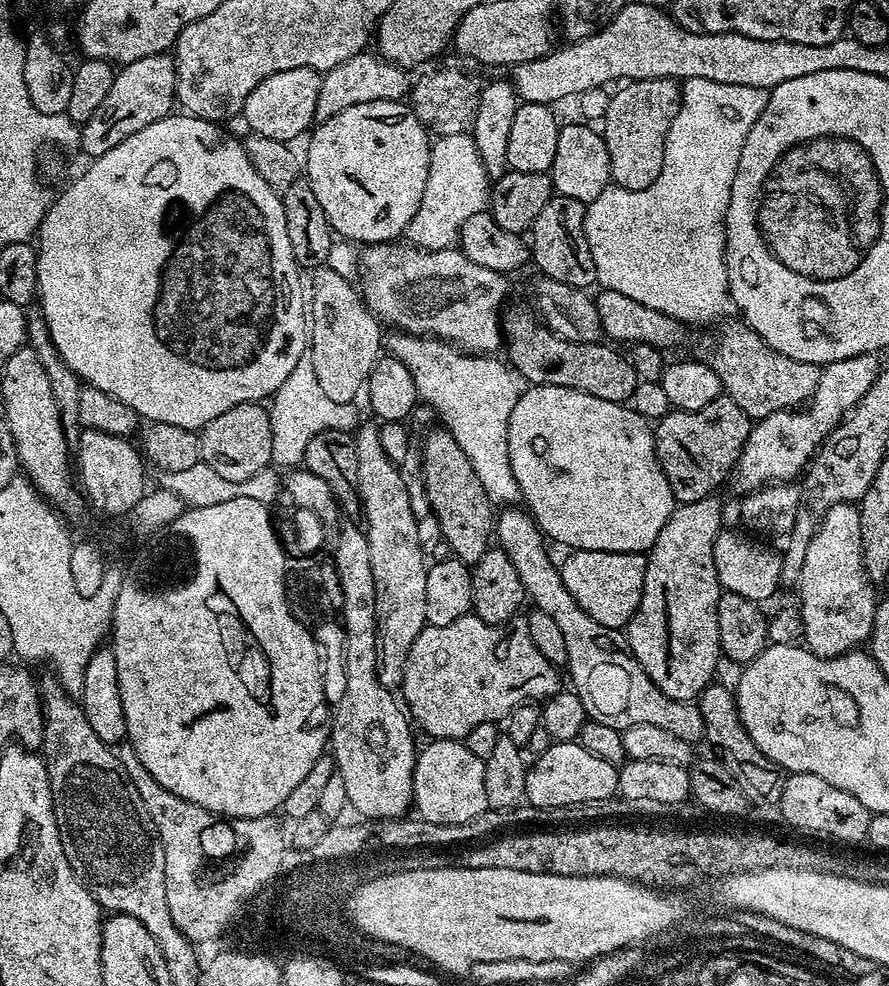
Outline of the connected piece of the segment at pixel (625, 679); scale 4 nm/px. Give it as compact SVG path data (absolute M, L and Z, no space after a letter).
M508 506L501 512L504 513L501 516L499 513L494 520L495 543L510 558L510 562L514 562L514 568L518 570L518 576L522 578L522 586L527 599L535 607L540 608L542 614L550 614L550 618L561 628L568 655L566 671L568 671L569 678L572 679L570 688L571 691L578 694L578 698L582 698L582 706L588 717L594 722L614 726L614 730L623 733L630 726L658 726L670 734L675 734L677 738L682 738L682 742L690 742L694 746L699 745L704 740L704 723L699 707L692 702L666 698L666 694L662 694L662 690L658 690L658 686L654 686L650 674L646 674L646 670L642 670L638 658L634 658L628 645L627 635L621 629L602 626L602 622L590 618L590 614L586 614L586 610L582 610L582 606L578 606L578 602L574 602L574 594L570 594L570 590L566 590L559 567L555 563L552 565L552 556L548 553L547 546L549 547L549 545L546 543L544 533L523 507Z

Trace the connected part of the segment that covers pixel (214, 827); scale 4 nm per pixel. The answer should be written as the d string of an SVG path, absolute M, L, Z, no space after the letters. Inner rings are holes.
M130 746L119 749L118 755L130 782L138 790L138 798L146 810L148 817L156 828L164 847L166 858L166 906L170 906L170 918L174 918L174 926L186 939L197 946L203 946L207 940L216 940L236 919L240 911L247 909L252 901L265 891L264 887L281 875L280 867L284 864L284 844L286 848L286 832L272 816L258 818L229 818L208 812L194 802L186 802L186 798L178 798L178 794L170 794L138 762L138 754Z

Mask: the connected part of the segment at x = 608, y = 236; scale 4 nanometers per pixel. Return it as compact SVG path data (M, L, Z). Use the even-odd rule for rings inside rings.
M690 78L683 81L680 89L680 109L670 126L670 134L666 134L666 150L662 162L662 174L646 190L631 192L625 188L610 186L598 194L592 203L584 210L584 229L586 242L590 246L590 254L594 254L594 270L596 284L601 289L618 290L618 294L626 294L626 298L634 298L634 302L642 302L642 306L650 306L650 310L662 310L662 314L670 314L670 318L678 318L689 326L708 324L711 320L723 321L731 317L734 312L730 286L728 285L728 271L724 257L724 219L726 210L730 206L730 190L734 186L734 174L738 170L738 158L742 158L742 146L746 146L746 134L750 134L750 126L758 122L762 110L766 110L769 89L754 86L734 86L726 82L710 82L710 78Z

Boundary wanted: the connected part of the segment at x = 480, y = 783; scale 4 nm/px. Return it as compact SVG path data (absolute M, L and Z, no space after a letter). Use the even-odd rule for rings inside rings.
M429 739L428 745L421 747L416 754L416 765L414 766L414 774L412 775L412 802L414 805L414 812L417 817L424 819L426 822L434 823L462 823L466 822L468 818L477 817L483 811L489 809L486 798L485 775L483 774L484 761L478 758L478 754L470 754L470 750L466 750L466 746L458 740L434 740Z

